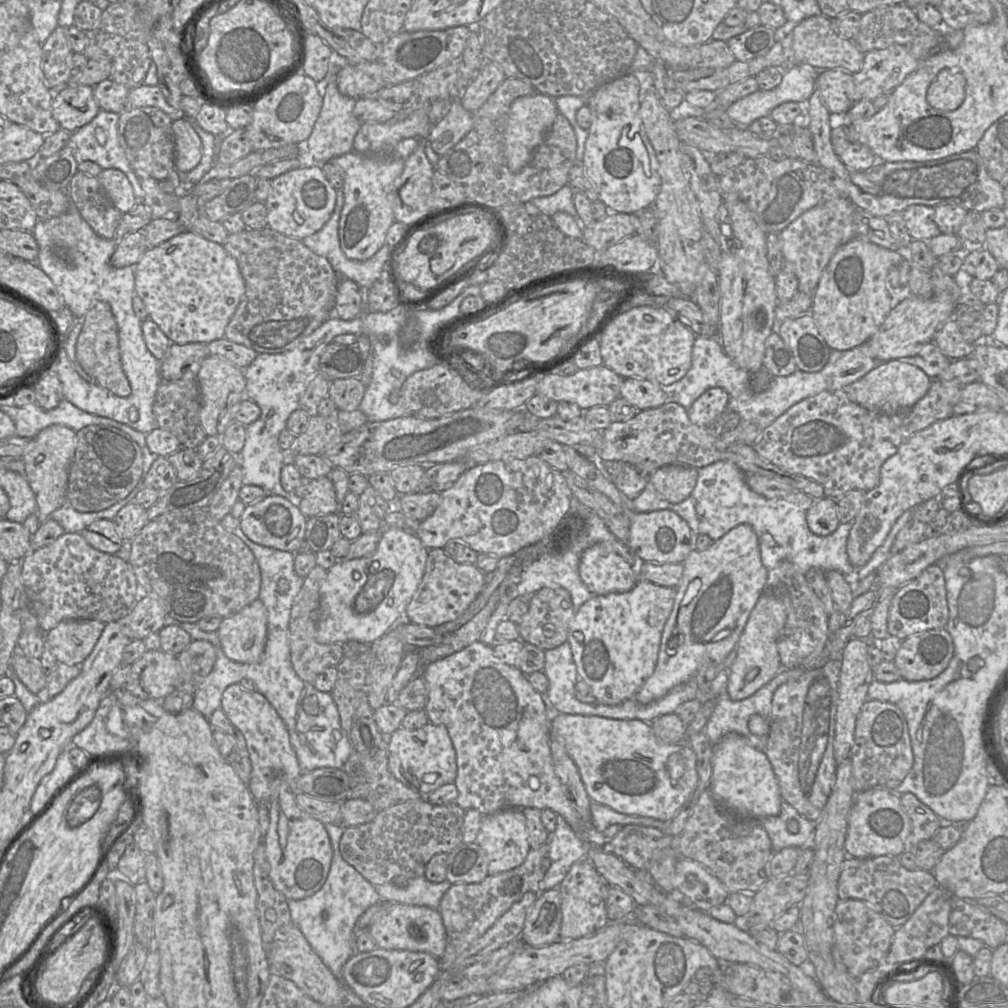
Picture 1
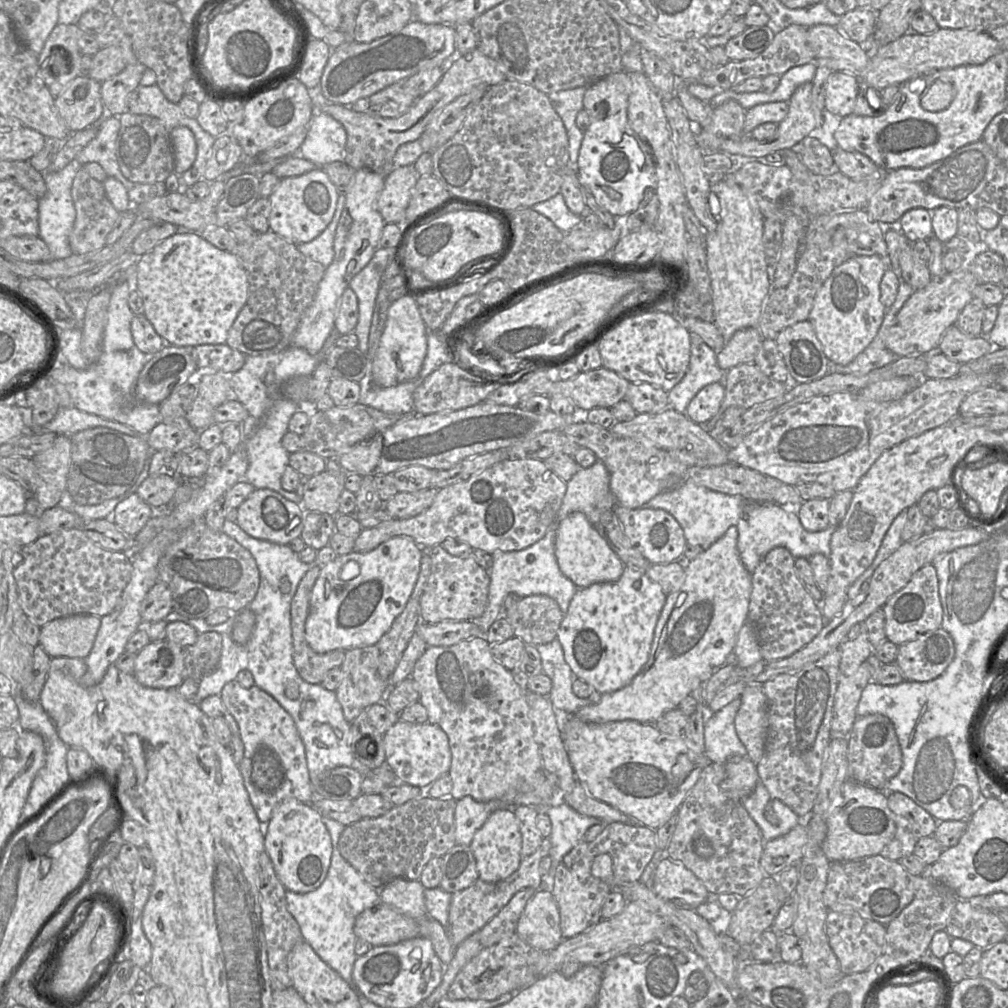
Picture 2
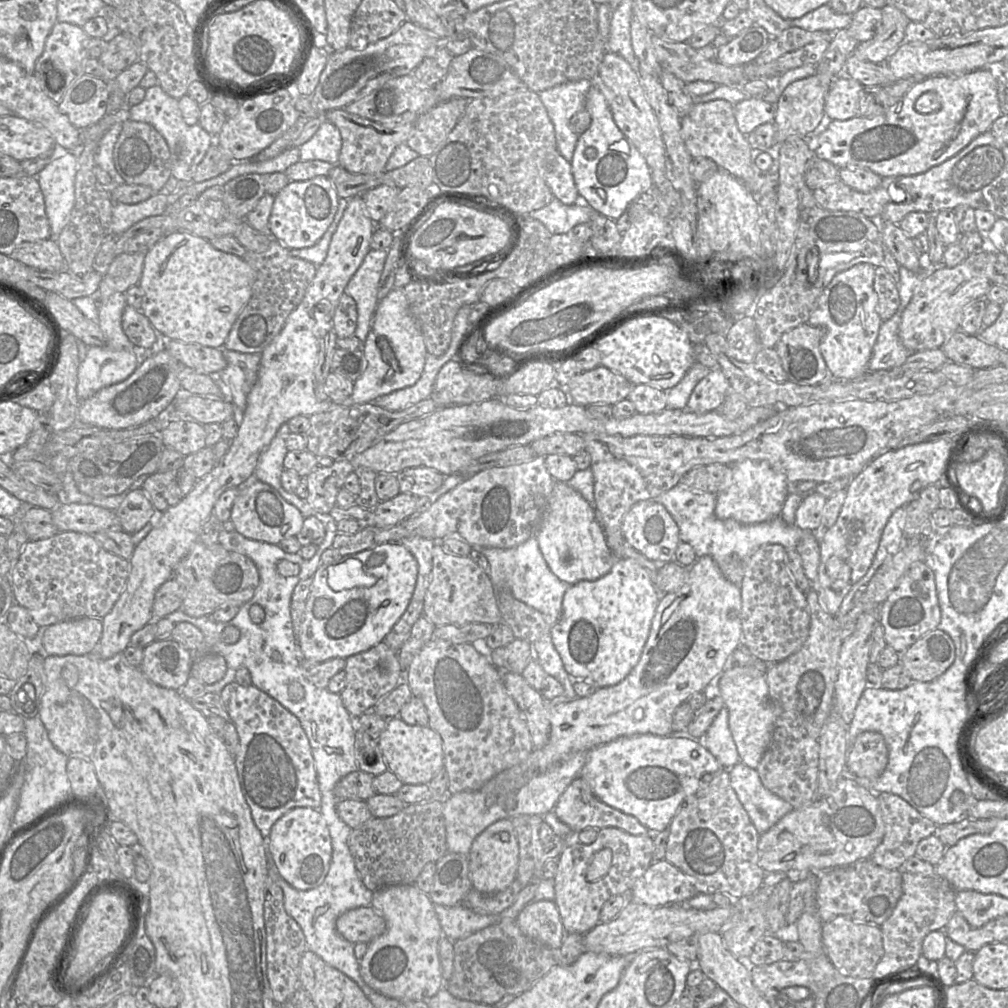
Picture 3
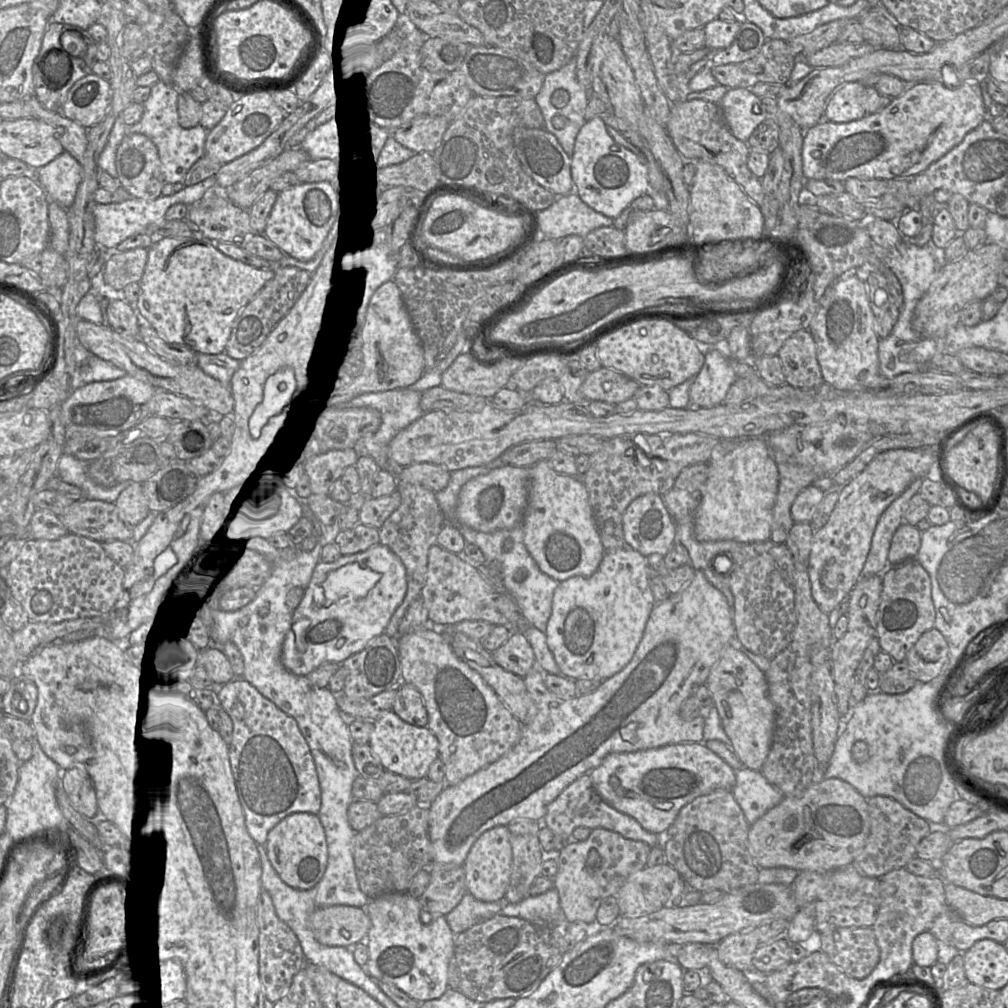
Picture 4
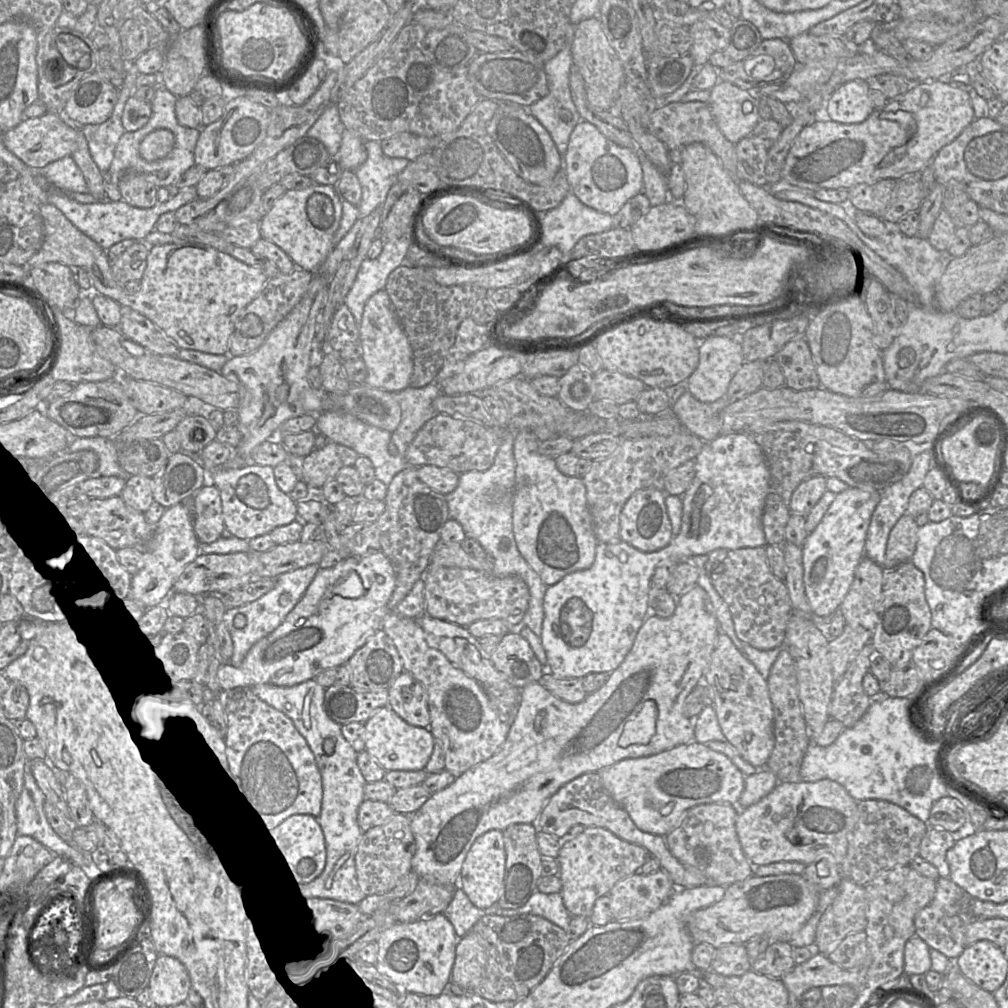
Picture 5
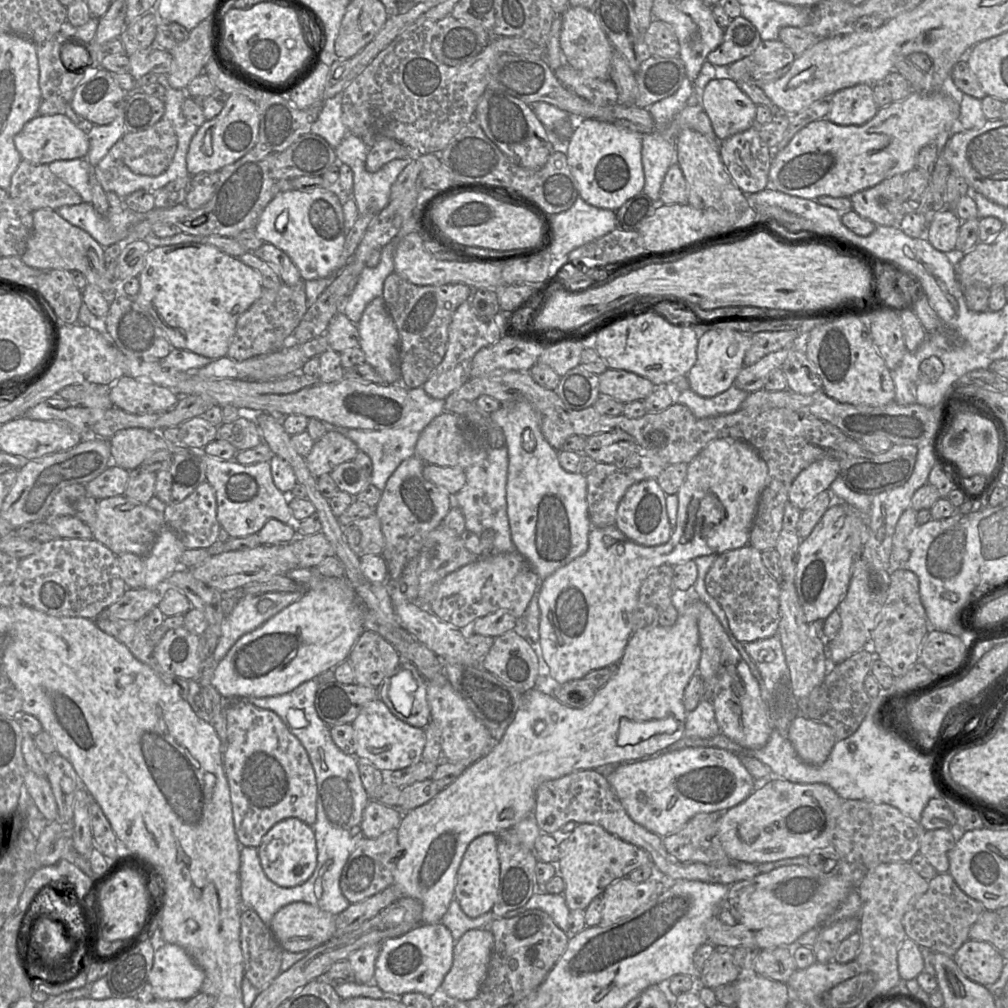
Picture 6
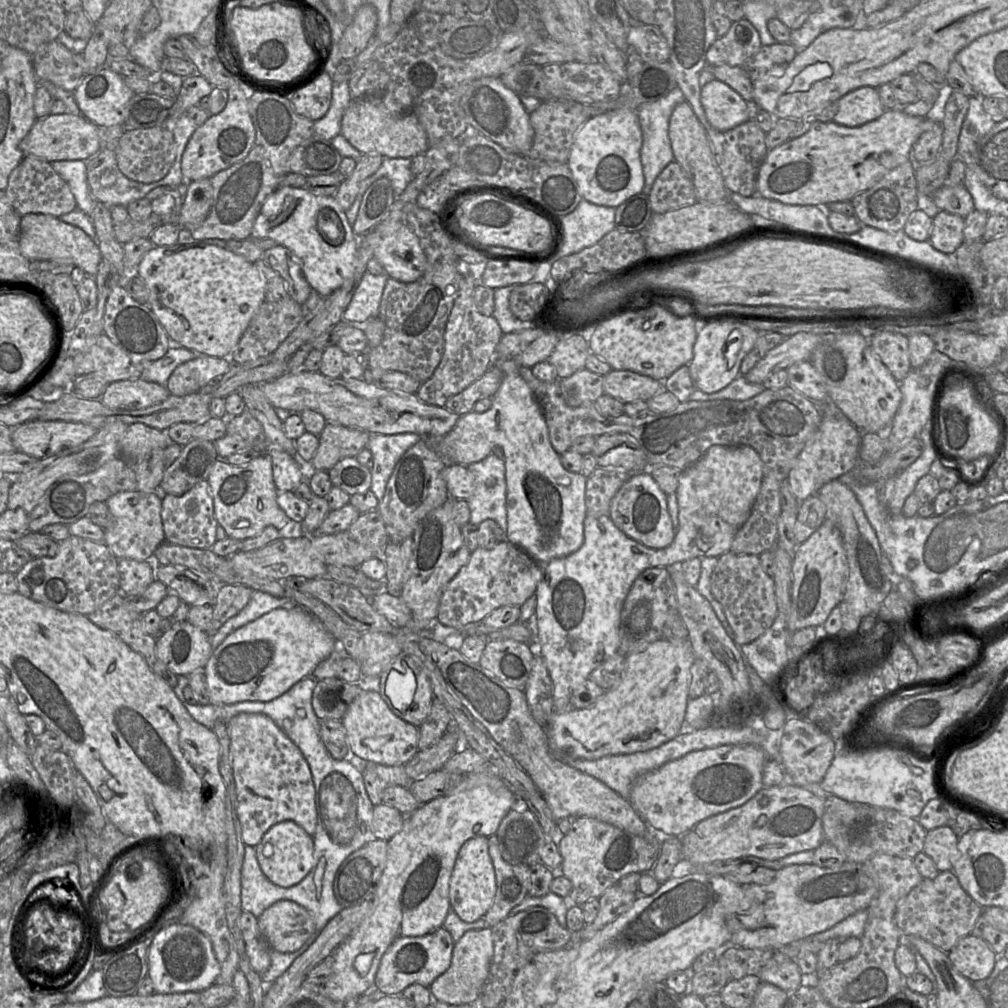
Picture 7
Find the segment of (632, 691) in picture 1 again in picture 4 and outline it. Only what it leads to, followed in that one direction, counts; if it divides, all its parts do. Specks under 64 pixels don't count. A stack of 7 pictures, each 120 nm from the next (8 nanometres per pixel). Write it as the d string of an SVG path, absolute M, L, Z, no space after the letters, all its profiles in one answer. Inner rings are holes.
M625 545L605 552L592 576L573 576L559 583L545 634L547 645L566 677L604 681L631 661L656 604L648 583L649 567L647 557Z

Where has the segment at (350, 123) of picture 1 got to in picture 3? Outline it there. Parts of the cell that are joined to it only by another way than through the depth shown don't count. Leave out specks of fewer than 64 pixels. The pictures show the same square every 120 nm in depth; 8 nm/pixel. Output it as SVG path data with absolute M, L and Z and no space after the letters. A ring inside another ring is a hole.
M324 121L317 132L299 147L300 161L320 160L336 165L341 148L340 130L331 122Z

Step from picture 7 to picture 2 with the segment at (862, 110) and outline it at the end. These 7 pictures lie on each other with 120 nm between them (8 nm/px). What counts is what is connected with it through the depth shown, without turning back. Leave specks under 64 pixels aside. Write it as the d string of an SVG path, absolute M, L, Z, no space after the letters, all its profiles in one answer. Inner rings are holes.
M832 72L825 90L825 110L841 118L853 114L860 79L847 72Z

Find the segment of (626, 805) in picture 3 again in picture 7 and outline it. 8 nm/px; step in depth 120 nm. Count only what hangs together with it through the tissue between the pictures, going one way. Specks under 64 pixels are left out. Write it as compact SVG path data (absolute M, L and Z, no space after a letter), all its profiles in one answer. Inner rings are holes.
M722 745L712 749L692 751L667 762L658 769L639 776L633 784L629 801L650 828L661 836L682 837L699 822L716 814L745 804L762 788L763 766L769 759L757 745Z

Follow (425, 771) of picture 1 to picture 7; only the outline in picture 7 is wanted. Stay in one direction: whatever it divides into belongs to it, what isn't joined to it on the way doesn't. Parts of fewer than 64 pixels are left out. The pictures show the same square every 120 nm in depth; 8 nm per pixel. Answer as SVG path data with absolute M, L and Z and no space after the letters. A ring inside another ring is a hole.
M362 691L350 704L342 724L350 757L361 764L404 766L419 751L419 728L396 716L375 691Z

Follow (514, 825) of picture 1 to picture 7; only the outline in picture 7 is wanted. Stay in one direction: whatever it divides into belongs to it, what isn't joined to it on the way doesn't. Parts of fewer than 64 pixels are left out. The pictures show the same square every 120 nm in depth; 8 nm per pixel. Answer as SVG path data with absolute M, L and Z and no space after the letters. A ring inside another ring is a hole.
M476 836L466 841L457 856L450 878L449 898L451 909L467 923L484 918L493 904L496 894L496 876L489 855L489 841L485 836Z

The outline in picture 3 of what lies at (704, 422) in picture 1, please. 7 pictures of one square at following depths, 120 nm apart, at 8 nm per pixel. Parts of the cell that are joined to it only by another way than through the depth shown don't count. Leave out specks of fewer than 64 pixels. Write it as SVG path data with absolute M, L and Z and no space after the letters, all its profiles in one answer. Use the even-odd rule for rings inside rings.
M721 369L709 372L694 387L687 410L703 414L718 410L729 392L729 383Z

